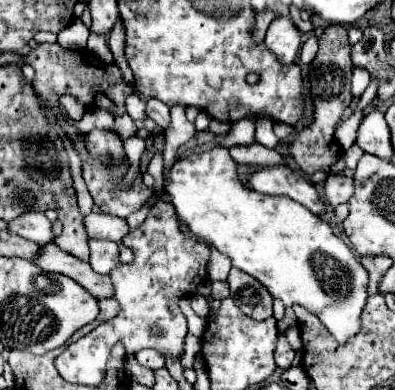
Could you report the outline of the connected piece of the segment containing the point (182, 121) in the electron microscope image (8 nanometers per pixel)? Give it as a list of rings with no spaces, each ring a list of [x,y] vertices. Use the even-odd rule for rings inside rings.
[[[174,105],[170,107],[170,127],[166,129],[166,145],[164,145],[164,167],[172,165],[176,151],[180,145],[190,141],[194,137],[196,129],[194,125],[186,119],[186,107]]]

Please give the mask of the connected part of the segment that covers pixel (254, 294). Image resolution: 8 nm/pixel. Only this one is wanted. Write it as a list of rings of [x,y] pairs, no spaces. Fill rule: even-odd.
[[[232,267],[228,275],[228,285],[230,295],[242,309],[242,313],[254,319],[268,319],[272,315],[272,297],[260,281]]]

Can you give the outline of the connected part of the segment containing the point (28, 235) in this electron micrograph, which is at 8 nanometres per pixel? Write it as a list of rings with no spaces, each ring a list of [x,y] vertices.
[[[26,213],[14,221],[8,223],[8,229],[24,239],[30,239],[38,245],[46,245],[50,241],[54,241],[54,233],[52,233],[52,223],[46,219],[44,213]]]

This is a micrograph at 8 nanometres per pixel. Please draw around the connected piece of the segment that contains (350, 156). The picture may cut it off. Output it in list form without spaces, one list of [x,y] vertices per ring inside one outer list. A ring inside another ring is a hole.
[[[354,143],[348,151],[344,151],[344,161],[346,161],[346,169],[348,171],[354,171],[356,169],[356,163],[358,163],[358,159],[364,155],[364,151]]]

